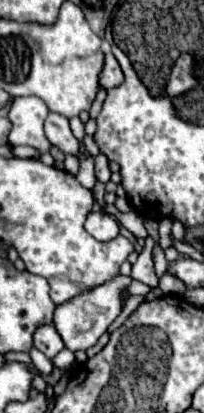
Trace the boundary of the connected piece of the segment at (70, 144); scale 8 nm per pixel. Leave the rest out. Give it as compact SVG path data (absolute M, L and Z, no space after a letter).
M50 112L44 124L44 132L46 138L50 140L50 144L58 146L66 158L64 158L64 166L70 174L76 174L80 168L80 142L74 138L70 126L68 126L68 118Z

